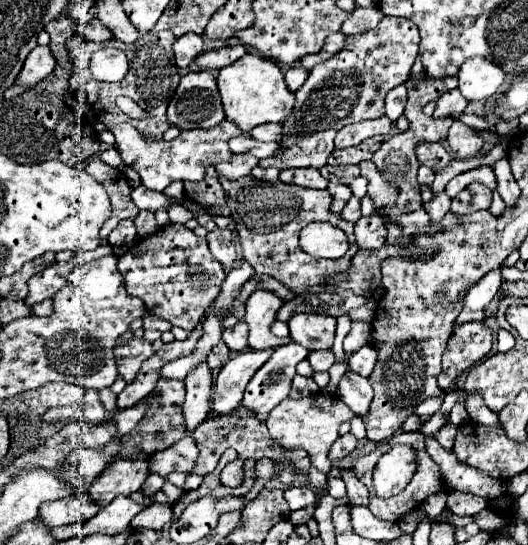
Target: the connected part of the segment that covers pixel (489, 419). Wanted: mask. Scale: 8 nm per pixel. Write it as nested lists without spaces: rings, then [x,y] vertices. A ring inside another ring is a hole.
[[[467,396],[467,402],[465,402],[465,408],[471,416],[473,422],[481,424],[481,426],[489,426],[489,428],[495,428],[499,422],[497,422],[497,414],[491,412],[489,408],[483,406],[481,398],[473,398],[473,396]]]

